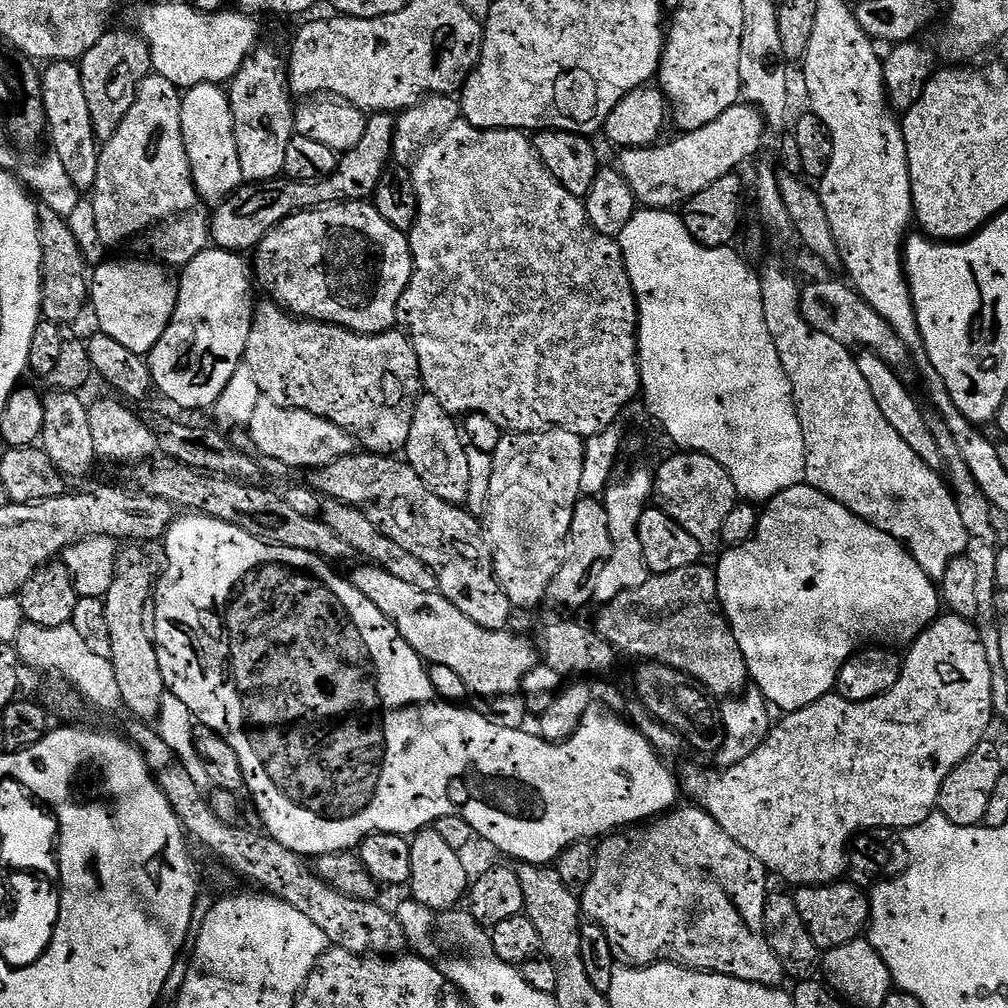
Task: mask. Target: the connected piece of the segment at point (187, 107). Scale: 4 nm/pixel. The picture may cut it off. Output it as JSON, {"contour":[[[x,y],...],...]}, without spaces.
{"contour":[[[199,84],[182,96],[182,138],[192,167],[192,181],[206,202],[227,200],[245,183],[238,166],[238,142],[234,138],[234,118],[228,93],[219,84]]]}

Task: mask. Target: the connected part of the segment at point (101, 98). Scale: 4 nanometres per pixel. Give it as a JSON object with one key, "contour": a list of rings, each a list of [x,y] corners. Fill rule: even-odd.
{"contour":[[[109,30],[80,61],[82,90],[86,90],[86,103],[90,106],[90,122],[94,124],[97,141],[106,142],[118,134],[122,118],[130,114],[140,83],[152,72],[152,59],[148,43],[135,31],[115,32]]]}

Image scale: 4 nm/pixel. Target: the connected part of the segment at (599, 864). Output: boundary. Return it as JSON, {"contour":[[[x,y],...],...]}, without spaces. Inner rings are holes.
{"contour":[[[677,807],[643,826],[632,826],[627,830],[617,831],[599,841],[596,848],[594,874],[590,878],[590,882],[582,889],[583,915],[591,923],[602,926],[612,947],[612,955],[625,965],[646,968],[649,964],[677,964],[683,968],[695,968],[698,972],[716,972],[719,976],[729,976],[742,982],[761,984],[767,988],[780,988],[783,980],[786,980],[786,973],[782,962],[774,954],[764,933],[764,903],[770,891],[768,869],[764,867],[758,857],[750,854],[750,850],[738,846],[738,842],[734,838],[730,838],[730,834],[726,834],[726,830],[722,830],[722,826],[718,826],[718,822],[714,822],[714,818],[709,812],[705,812],[703,807],[688,807],[692,808]]]}

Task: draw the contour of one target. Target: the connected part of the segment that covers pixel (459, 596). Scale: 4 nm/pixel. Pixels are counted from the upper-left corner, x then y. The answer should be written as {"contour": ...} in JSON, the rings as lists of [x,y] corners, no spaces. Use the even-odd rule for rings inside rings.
{"contour":[[[360,450],[353,455],[330,462],[325,468],[315,469],[311,476],[311,487],[317,492],[329,500],[353,504],[359,512],[366,514],[366,518],[370,518],[370,522],[374,522],[374,526],[382,530],[382,534],[386,534],[386,538],[390,538],[390,542],[398,542],[402,550],[410,550],[414,558],[426,562],[426,566],[430,566],[430,570],[436,576],[436,586],[440,595],[445,596],[454,606],[458,606],[458,610],[462,610],[462,614],[466,614],[470,622],[478,622],[478,626],[495,632],[509,627],[508,619],[514,615],[514,609],[496,580],[496,571],[492,568],[492,552],[488,549],[487,540],[484,539],[481,521],[461,505],[438,498],[438,494],[427,488],[422,478],[407,462],[395,455],[378,456]]]}

